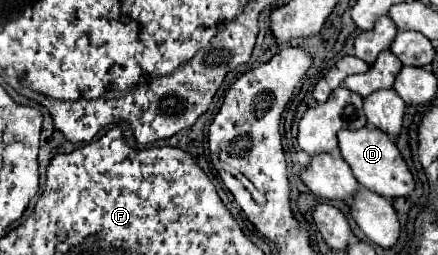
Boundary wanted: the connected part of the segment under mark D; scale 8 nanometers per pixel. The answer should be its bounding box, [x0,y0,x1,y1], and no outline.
[338,126,414,198]

